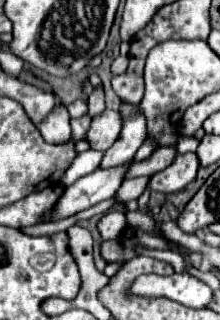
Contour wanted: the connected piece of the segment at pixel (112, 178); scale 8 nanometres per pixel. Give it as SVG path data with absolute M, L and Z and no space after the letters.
M130 164L114 166L114 168L96 168L94 172L78 178L72 186L68 186L54 206L54 210L46 216L46 220L60 220L72 216L80 210L86 210L106 198L112 198L120 184L126 178Z

